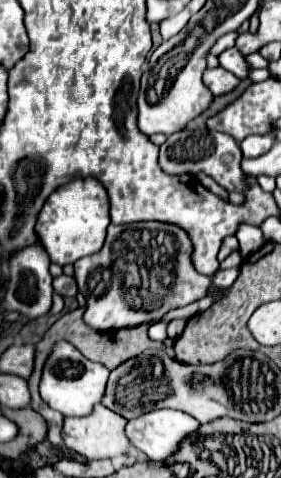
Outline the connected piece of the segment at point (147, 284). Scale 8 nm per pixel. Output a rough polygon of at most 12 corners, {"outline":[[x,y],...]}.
{"outline":[[111,224],[75,264],[95,330],[205,298],[189,234]]}

